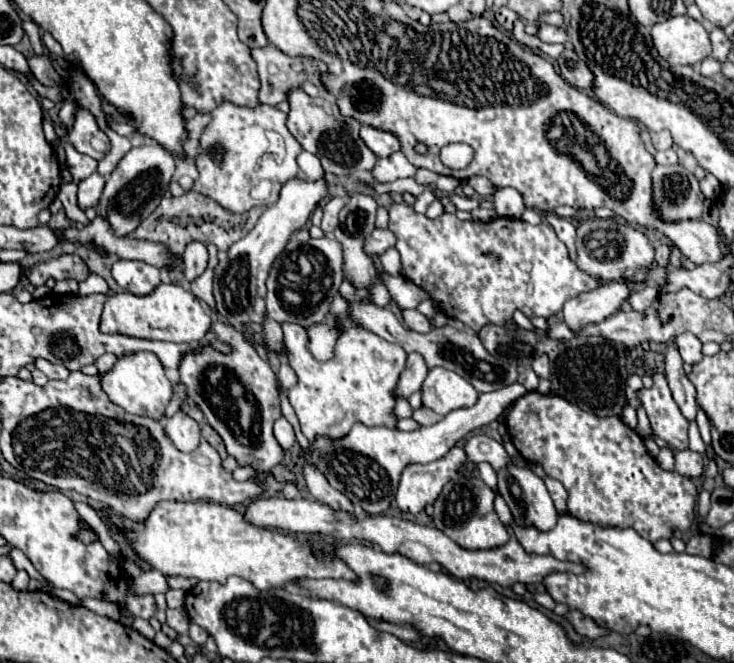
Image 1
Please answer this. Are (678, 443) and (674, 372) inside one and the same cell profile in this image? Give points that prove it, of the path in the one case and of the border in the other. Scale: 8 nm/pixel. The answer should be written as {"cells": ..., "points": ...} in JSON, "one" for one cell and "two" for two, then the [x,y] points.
{"cells":"two","points":[[664,375],[675,403],[679,406],[683,417],[690,422]]}

